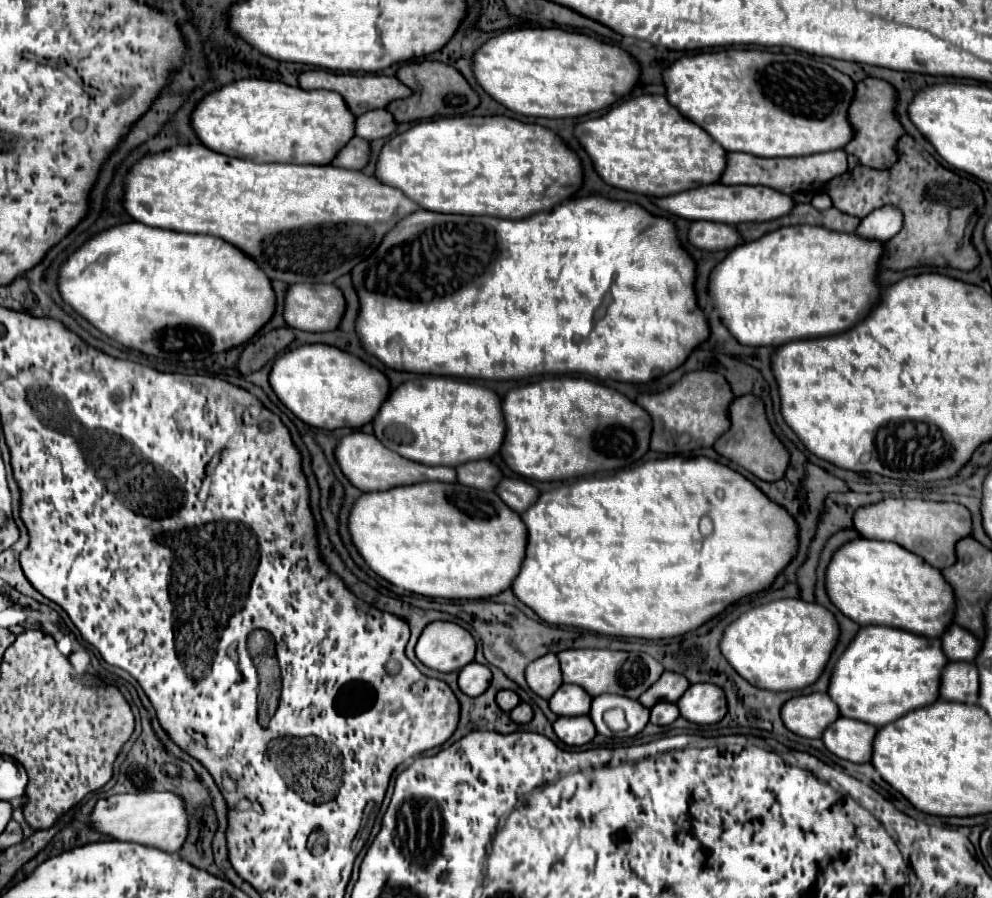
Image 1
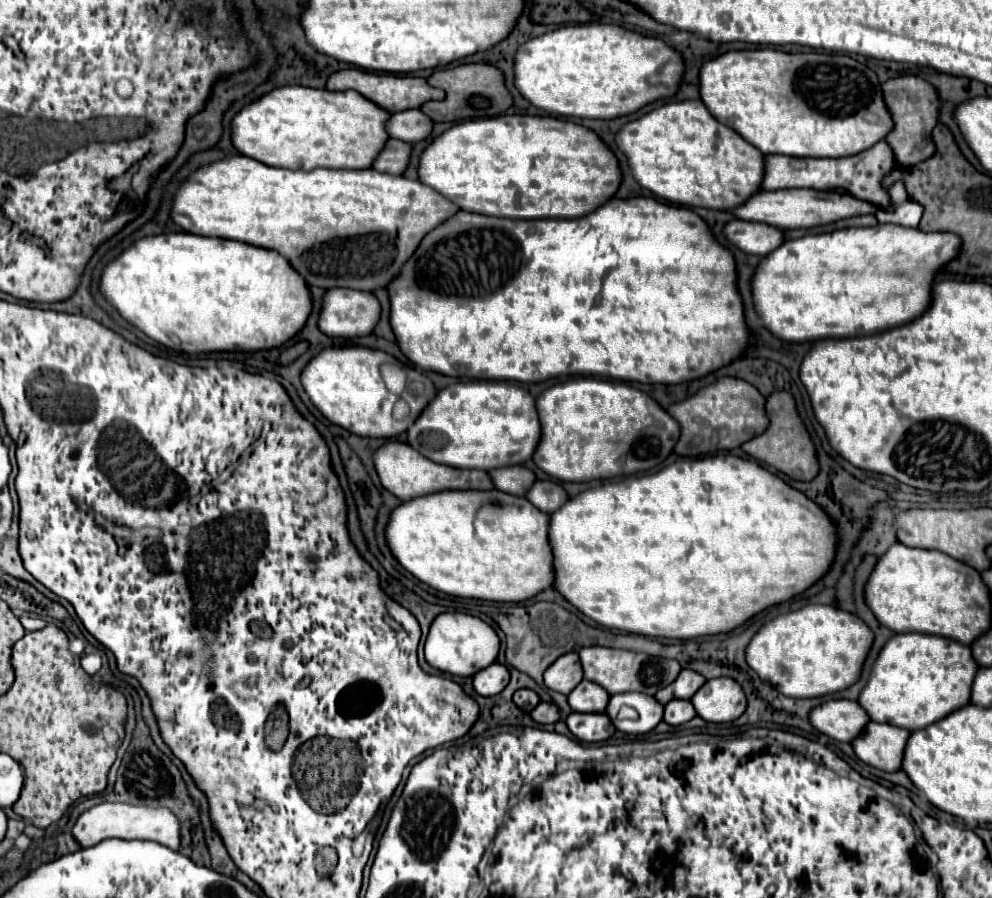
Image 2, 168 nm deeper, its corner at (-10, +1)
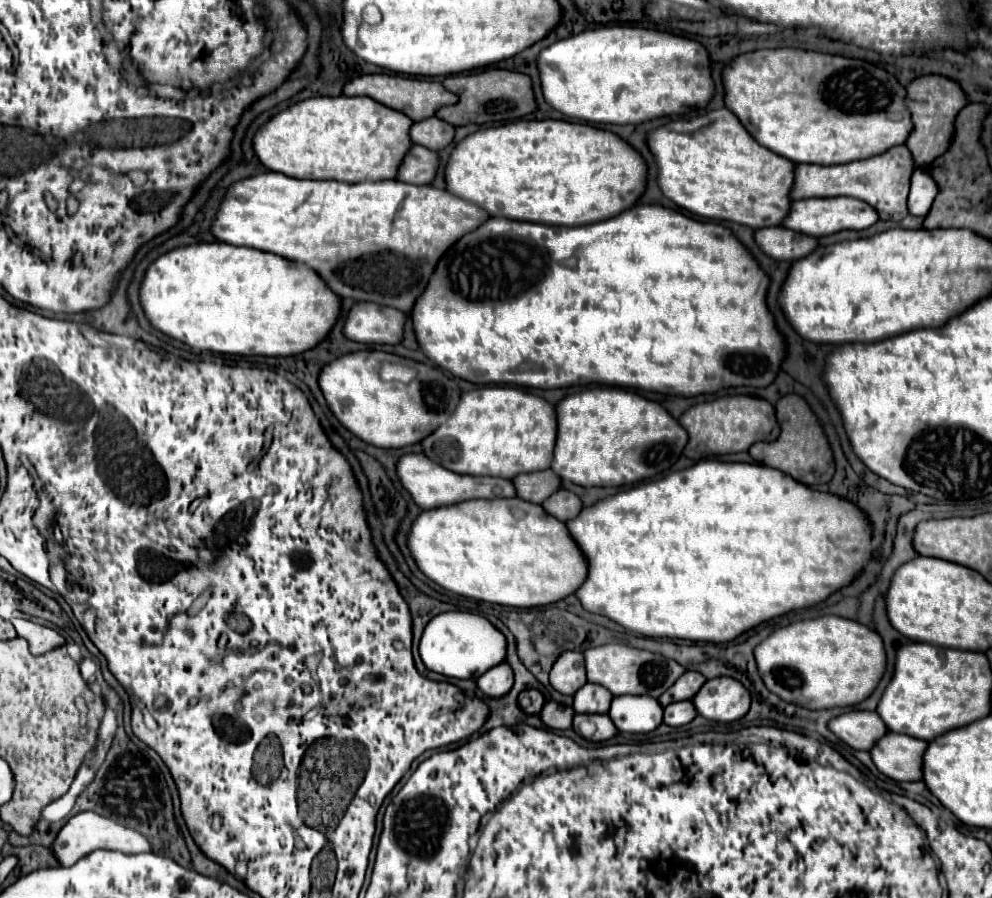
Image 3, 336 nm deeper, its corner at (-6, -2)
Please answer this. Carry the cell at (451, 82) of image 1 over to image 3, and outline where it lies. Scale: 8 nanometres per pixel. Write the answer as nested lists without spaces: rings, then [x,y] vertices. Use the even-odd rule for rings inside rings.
[[[487,70],[477,72],[469,76],[451,76],[445,82],[445,88],[455,92],[459,96],[459,102],[455,106],[445,106],[437,110],[437,118],[453,124],[453,126],[465,126],[465,124],[507,124],[515,122],[531,112],[537,110],[533,82],[523,72],[511,72],[511,70]]]

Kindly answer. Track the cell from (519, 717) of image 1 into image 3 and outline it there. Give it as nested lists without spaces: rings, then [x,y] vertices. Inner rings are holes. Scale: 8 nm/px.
[[[547,702],[541,710],[541,720],[553,728],[553,730],[567,730],[573,726],[573,716],[575,716],[575,710],[573,708],[567,708],[567,706],[561,706],[559,702]]]

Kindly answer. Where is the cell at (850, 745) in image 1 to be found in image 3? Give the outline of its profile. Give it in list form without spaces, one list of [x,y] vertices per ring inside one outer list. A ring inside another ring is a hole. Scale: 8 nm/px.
[[[889,732],[871,750],[875,766],[897,782],[919,782],[923,780],[923,752],[927,742]]]

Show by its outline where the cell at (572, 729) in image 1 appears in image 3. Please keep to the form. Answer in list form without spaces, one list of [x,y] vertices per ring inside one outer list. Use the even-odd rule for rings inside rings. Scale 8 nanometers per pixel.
[[[575,714],[575,720],[573,720],[575,730],[577,730],[577,726],[579,726],[583,720],[595,722],[597,732],[595,732],[593,738],[591,738],[591,740],[595,740],[595,742],[605,742],[605,740],[609,740],[609,738],[613,738],[613,736],[617,734],[617,728],[615,728],[615,724],[611,722],[611,718],[609,718],[607,714]]]

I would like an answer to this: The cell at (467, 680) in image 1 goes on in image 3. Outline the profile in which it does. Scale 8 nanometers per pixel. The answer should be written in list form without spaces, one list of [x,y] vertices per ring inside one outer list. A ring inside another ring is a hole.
[[[501,662],[487,670],[479,680],[477,686],[487,696],[505,696],[513,686],[513,670],[507,662]]]

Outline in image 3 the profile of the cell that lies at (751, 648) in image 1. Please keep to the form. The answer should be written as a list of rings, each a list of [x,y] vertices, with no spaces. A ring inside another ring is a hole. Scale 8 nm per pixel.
[[[841,616],[803,620],[775,630],[755,648],[755,660],[773,694],[809,710],[847,708],[867,700],[887,666],[881,636],[869,626]]]

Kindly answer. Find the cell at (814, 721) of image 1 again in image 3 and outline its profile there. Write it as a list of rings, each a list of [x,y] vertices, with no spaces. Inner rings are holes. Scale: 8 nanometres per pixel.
[[[853,710],[833,718],[829,722],[829,728],[851,748],[867,752],[875,746],[875,740],[879,740],[879,736],[885,736],[889,732],[883,720],[879,720],[877,712],[863,710]]]

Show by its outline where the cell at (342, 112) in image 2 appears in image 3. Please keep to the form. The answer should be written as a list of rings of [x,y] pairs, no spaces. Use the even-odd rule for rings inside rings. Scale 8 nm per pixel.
[[[317,96],[293,104],[283,110],[275,118],[271,118],[255,136],[253,148],[259,160],[273,172],[281,172],[291,178],[317,178],[317,180],[343,180],[347,184],[355,184],[359,180],[393,180],[395,168],[399,168],[399,160],[407,156],[407,148],[411,148],[409,126],[413,120],[387,108],[371,98],[351,98],[351,96]]]

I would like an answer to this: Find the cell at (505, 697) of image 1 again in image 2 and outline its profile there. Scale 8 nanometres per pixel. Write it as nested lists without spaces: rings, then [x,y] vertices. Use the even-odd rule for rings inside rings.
[[[519,689],[519,691],[513,695],[513,701],[515,701],[515,705],[517,705],[521,711],[531,713],[531,711],[537,707],[539,697],[537,697],[537,693],[531,691],[531,689]]]

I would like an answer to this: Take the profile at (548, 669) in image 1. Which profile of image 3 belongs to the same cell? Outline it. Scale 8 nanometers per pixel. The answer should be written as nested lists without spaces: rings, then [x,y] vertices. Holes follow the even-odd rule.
[[[563,652],[551,670],[551,686],[561,694],[573,696],[585,682],[585,660],[581,652]]]

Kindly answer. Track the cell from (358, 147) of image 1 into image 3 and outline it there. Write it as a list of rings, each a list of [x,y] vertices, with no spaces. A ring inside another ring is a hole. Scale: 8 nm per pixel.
[[[413,146],[405,156],[397,178],[409,184],[431,184],[435,180],[437,168],[439,168],[437,152],[425,146]]]

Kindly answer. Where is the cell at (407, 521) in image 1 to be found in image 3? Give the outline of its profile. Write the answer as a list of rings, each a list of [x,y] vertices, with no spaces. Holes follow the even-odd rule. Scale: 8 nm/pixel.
[[[521,498],[469,500],[425,510],[413,522],[409,548],[419,568],[445,590],[501,606],[555,604],[575,594],[587,578],[587,560],[567,524]]]

